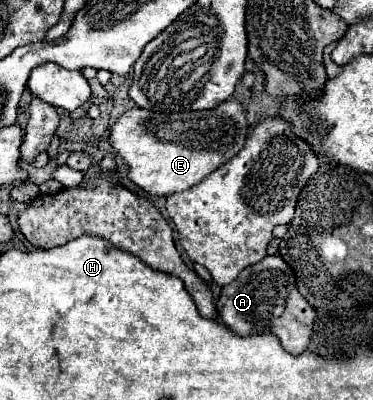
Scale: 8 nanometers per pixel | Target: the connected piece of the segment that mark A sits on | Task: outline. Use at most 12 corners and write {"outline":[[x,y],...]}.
{"outline":[[281,256],[247,266],[217,298],[235,334],[307,350],[315,310]]}

